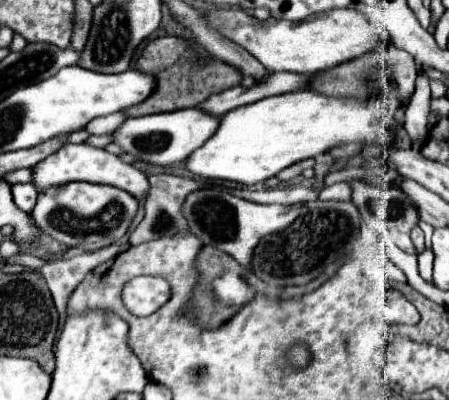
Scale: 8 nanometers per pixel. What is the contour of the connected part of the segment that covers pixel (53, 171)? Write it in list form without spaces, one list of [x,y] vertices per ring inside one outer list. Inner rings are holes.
[[[64,144],[58,152],[50,154],[46,160],[38,162],[32,168],[32,184],[38,192],[44,192],[52,186],[62,186],[66,182],[92,182],[92,184],[108,184],[130,192],[134,198],[142,200],[148,196],[148,178],[144,172],[134,168],[132,164],[124,164],[116,154],[110,154],[102,148],[94,148],[88,144]]]

